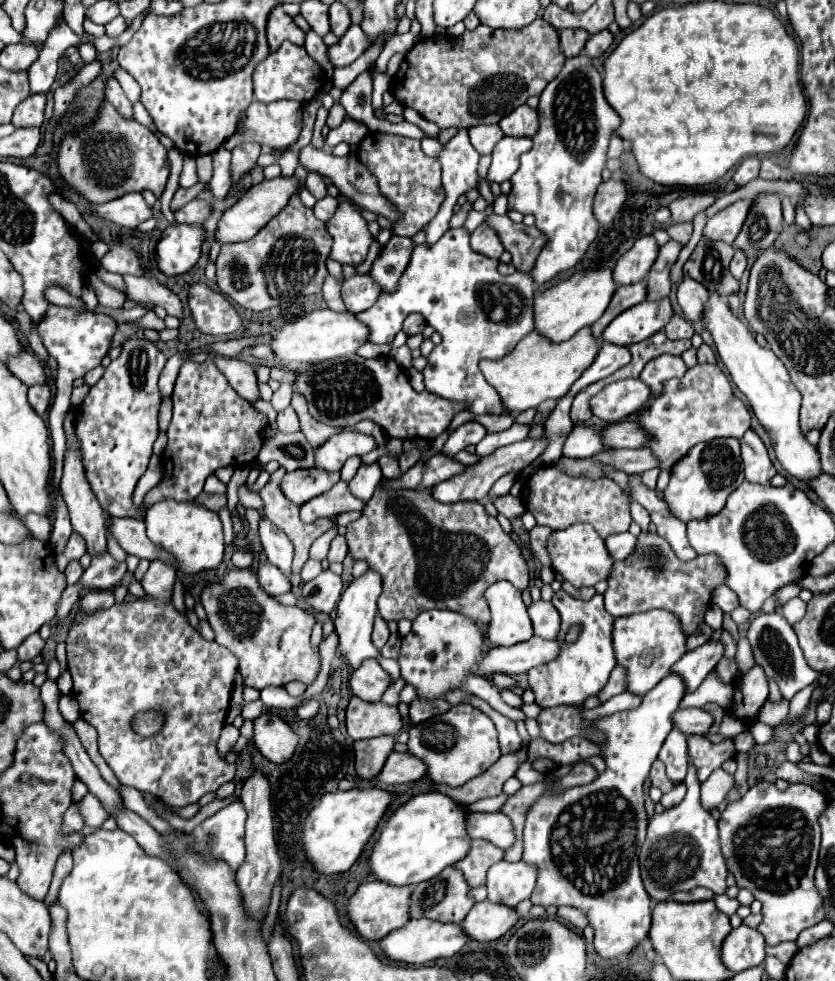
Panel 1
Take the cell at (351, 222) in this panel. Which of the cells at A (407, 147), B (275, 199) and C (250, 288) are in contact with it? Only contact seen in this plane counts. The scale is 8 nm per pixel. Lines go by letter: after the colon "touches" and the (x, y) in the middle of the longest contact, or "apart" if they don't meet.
A: apart
B: apart
C: touches (331, 238)

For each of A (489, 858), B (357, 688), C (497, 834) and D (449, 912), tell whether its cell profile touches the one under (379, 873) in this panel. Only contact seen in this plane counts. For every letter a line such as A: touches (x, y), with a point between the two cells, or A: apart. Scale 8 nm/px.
A: touches (464, 856)
B: apart
C: touches (466, 828)
D: touches (432, 876)

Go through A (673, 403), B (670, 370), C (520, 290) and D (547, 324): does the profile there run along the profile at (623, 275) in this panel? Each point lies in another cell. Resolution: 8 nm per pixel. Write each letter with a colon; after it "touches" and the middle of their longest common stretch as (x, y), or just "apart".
A: apart
B: apart
C: apart
D: touches (612, 278)

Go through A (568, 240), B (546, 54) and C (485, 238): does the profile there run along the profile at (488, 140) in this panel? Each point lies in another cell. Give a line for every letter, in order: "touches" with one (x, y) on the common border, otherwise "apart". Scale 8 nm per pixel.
A: apart
B: touches (482, 124)
C: apart

